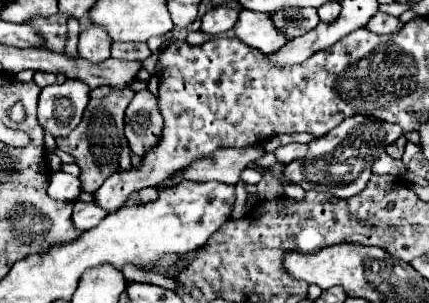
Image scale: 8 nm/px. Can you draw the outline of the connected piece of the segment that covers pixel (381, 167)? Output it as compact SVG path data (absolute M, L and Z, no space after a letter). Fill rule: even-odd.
M386 152L380 154L380 158L374 162L372 166L374 174L392 174L392 176L404 176L406 166L402 164L402 160L394 160L390 158Z

